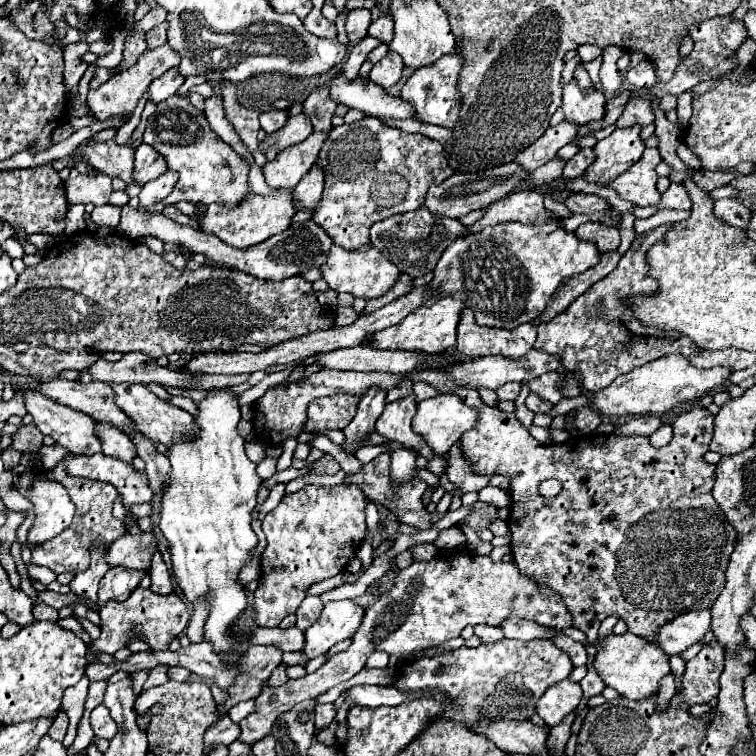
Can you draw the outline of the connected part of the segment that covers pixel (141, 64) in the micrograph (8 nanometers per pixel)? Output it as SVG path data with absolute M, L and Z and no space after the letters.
M160 46L160 48L154 48L154 50L146 50L138 62L128 68L128 70L122 70L120 74L114 74L108 82L104 82L102 86L98 86L96 90L90 90L88 92L88 106L90 106L90 112L96 116L98 122L106 122L110 118L122 118L122 120L128 120L130 114L134 112L136 104L140 102L140 98L144 96L144 90L148 88L148 84L162 76L166 70L170 70L172 66L178 66L180 64L180 56L168 46Z

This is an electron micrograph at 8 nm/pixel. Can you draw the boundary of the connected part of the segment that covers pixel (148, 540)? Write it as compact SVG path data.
M124 534L122 538L114 540L106 552L104 552L104 562L108 566L126 566L126 568L136 568L136 570L148 570L152 554L158 548L158 540L152 534Z

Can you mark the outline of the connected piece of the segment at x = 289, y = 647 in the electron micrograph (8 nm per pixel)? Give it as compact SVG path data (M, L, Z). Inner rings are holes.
M296 626L282 630L282 628L256 628L250 636L252 644L274 644L284 652L302 650L304 648L304 632Z

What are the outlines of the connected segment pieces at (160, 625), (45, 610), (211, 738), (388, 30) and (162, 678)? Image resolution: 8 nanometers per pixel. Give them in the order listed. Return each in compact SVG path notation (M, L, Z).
M136 588L124 602L108 600L106 606L100 610L100 628L102 634L96 642L92 642L94 652L106 652L114 654L116 650L124 648L130 640L144 640L154 650L168 650L170 642L178 638L178 634L188 626L190 622L190 608L184 604L184 600L174 594L154 594L150 588Z
M36 604L33 607L33 615L34 618L36 618L36 621L57 621L58 617L58 611L51 606L48 606L46 604Z
M222 716L218 722L214 722L214 726L210 726L204 734L204 744L210 746L210 750L214 750L216 746L230 746L240 734L238 724L234 724L228 716Z
M382 14L378 20L374 20L370 24L370 36L380 38L384 44L388 44L392 40L392 32L394 32L394 22L390 14Z
M156 666L152 668L146 684L144 684L144 690L150 688L150 686L158 686L158 684L164 684L168 680L168 666Z

